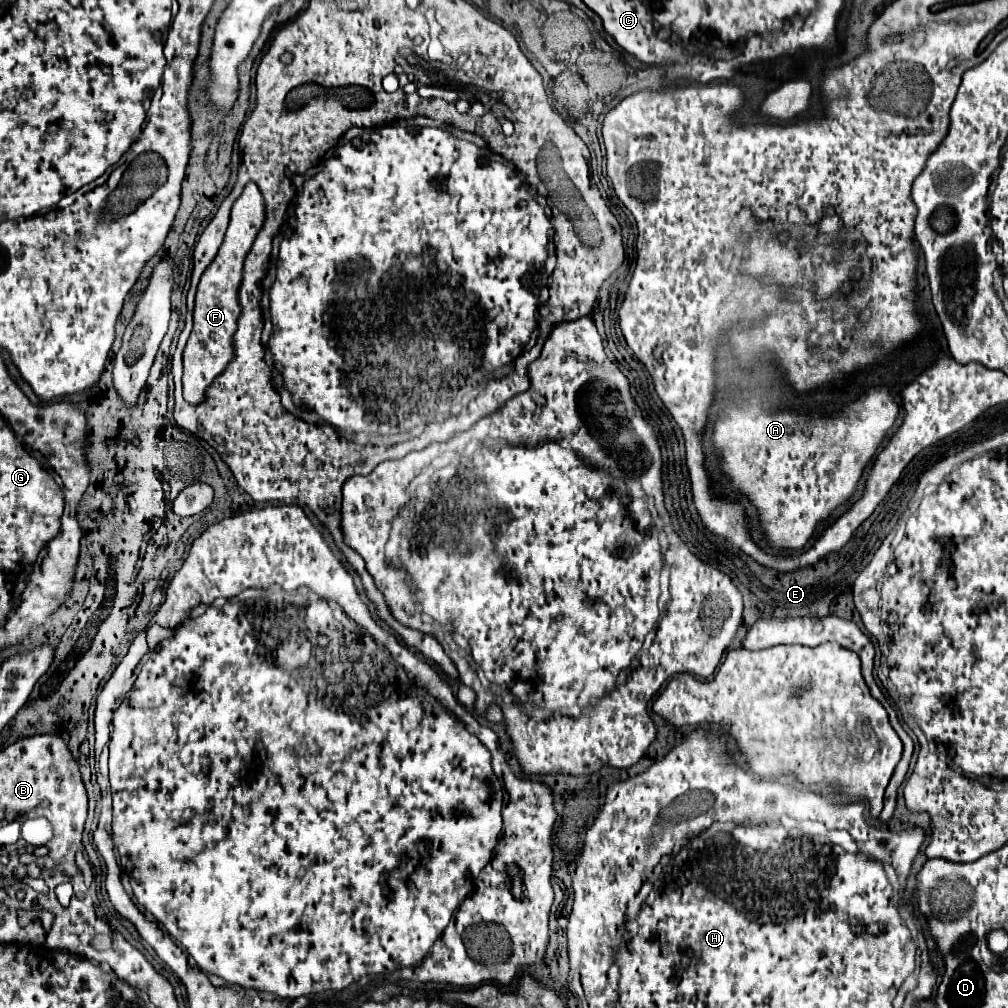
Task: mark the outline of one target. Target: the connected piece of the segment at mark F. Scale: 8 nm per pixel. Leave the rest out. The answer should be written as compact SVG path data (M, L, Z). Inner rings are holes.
M248 183L242 191L242 195L232 205L230 213L230 225L224 237L224 243L214 257L214 261L208 265L208 269L202 273L202 279L198 283L196 293L196 307L194 307L194 329L190 333L190 339L184 347L184 399L190 405L200 405L200 401L206 401L206 389L212 385L212 381L228 367L228 363L234 357L232 339L236 333L236 319L240 317L240 303L238 303L238 289L242 283L242 267L244 259L264 225L264 197L256 183Z

